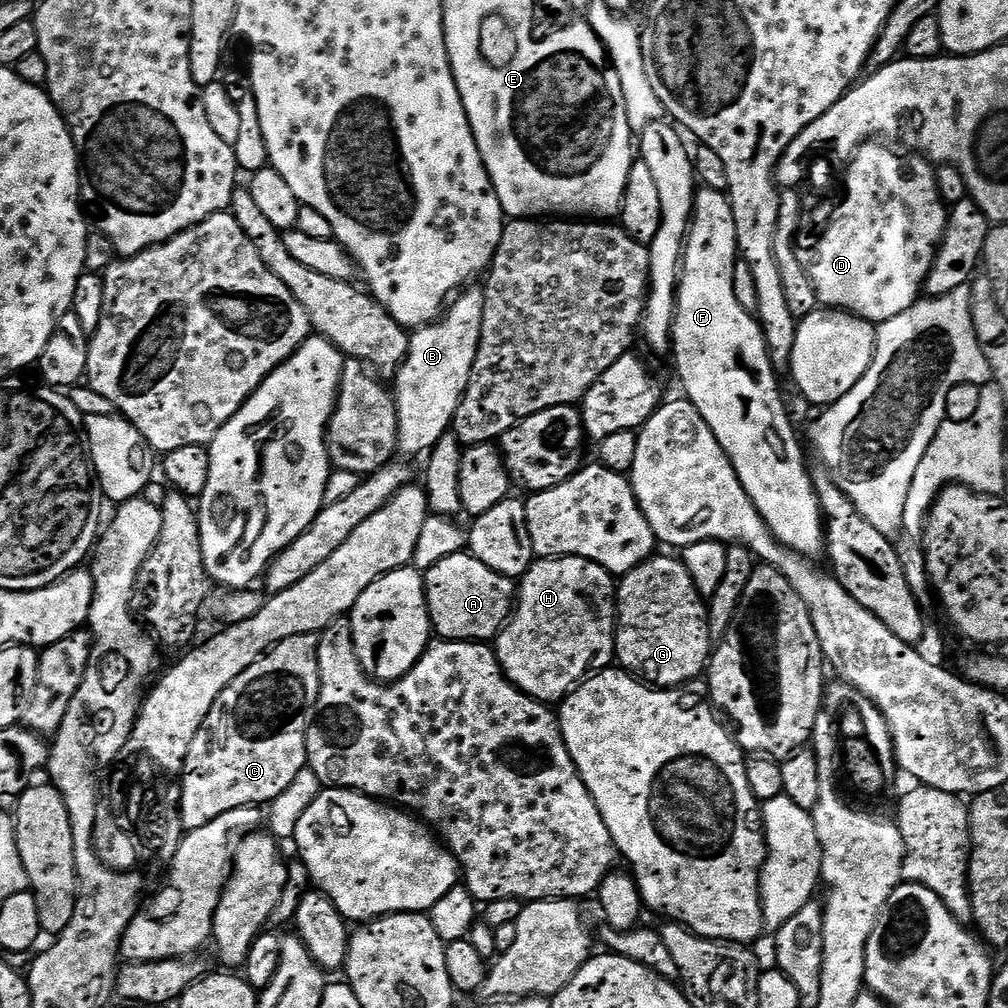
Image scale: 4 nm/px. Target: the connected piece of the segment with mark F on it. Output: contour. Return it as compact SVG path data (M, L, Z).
M701 187L696 194L696 201L692 206L692 220L688 223L688 234L684 241L684 255L680 265L680 279L676 285L676 317L672 320L672 342L670 345L671 355L676 355L676 372L680 375L680 384L684 387L683 395L696 407L698 414L710 426L714 438L722 446L724 453L730 458L734 470L738 474L738 482L746 490L750 502L758 510L760 517L766 522L766 526L771 530L773 538L783 546L790 548L797 556L813 558L825 551L824 542L824 517L820 511L820 503L816 498L816 487L812 485L812 477L808 466L804 466L804 452L800 449L800 440L796 437L796 428L792 425L792 420L788 417L788 412L784 409L784 400L780 397L780 392L776 389L776 379L778 373L772 366L772 359L768 357L768 347L764 341L764 331L760 329L760 322L753 313L742 310L738 298L734 295L734 266L738 259L736 251L736 235L734 234L734 214L732 213L732 203L727 195L713 188Z

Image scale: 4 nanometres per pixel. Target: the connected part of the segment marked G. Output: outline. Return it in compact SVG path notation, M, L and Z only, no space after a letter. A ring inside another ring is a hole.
M660 555L619 577L615 659L623 671L649 686L678 688L707 669L714 637L708 628L705 597L698 594L683 559Z

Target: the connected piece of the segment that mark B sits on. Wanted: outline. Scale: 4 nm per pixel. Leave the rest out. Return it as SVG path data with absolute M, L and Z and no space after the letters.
M465 287L463 291L443 309L442 315L439 318L433 320L430 324L424 325L423 328L415 329L415 331L409 335L408 357L404 359L403 364L401 364L394 373L394 379L396 379L394 395L396 397L396 413L398 414L396 446L401 457L420 455L420 457L423 457L425 454L431 452L432 447L437 444L442 437L449 435L452 427L452 419L458 410L458 406L462 402L464 391L470 382L474 358L478 354L478 342L482 338L483 305L483 287Z

